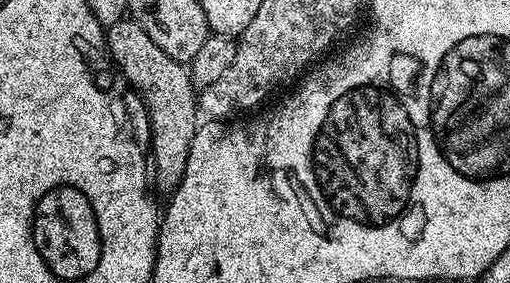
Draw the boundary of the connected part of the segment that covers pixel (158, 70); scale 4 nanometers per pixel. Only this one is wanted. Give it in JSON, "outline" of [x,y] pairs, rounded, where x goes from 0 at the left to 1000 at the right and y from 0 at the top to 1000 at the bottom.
{"outline":[[[249,64],[210,99],[208,170],[241,286],[253,307],[257,297],[286,364],[286,410],[294,420],[290,537],[298,555],[298,622],[306,664],[310,650],[320,686],[331,686],[361,629],[361,587],[369,587],[369,530],[392,435],[384,300],[373,279],[367,230],[329,205],[329,191],[322,191],[322,177],[314,177],[314,163],[290,134],[282,92],[263,71]]]}

